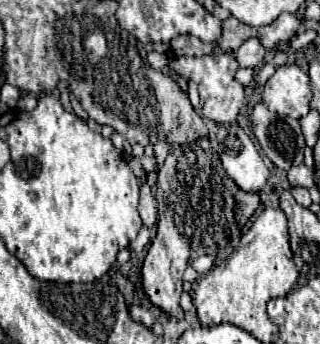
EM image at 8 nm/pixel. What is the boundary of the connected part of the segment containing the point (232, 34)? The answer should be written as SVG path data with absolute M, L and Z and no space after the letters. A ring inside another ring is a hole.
M229 16L225 22L223 22L223 36L221 40L217 42L217 46L221 50L237 50L247 38L253 36L253 26L247 26L239 20L235 20L233 16Z

